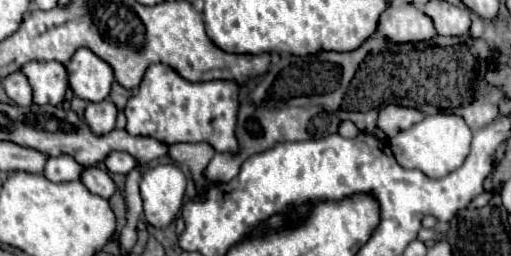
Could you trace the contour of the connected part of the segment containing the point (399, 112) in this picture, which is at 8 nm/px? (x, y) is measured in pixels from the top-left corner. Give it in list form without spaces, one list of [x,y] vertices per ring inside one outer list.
[[[387,105],[379,111],[379,119],[377,119],[377,127],[387,135],[387,137],[395,137],[397,129],[405,131],[411,125],[419,123],[425,115],[419,109],[413,107],[401,107],[401,105]]]

